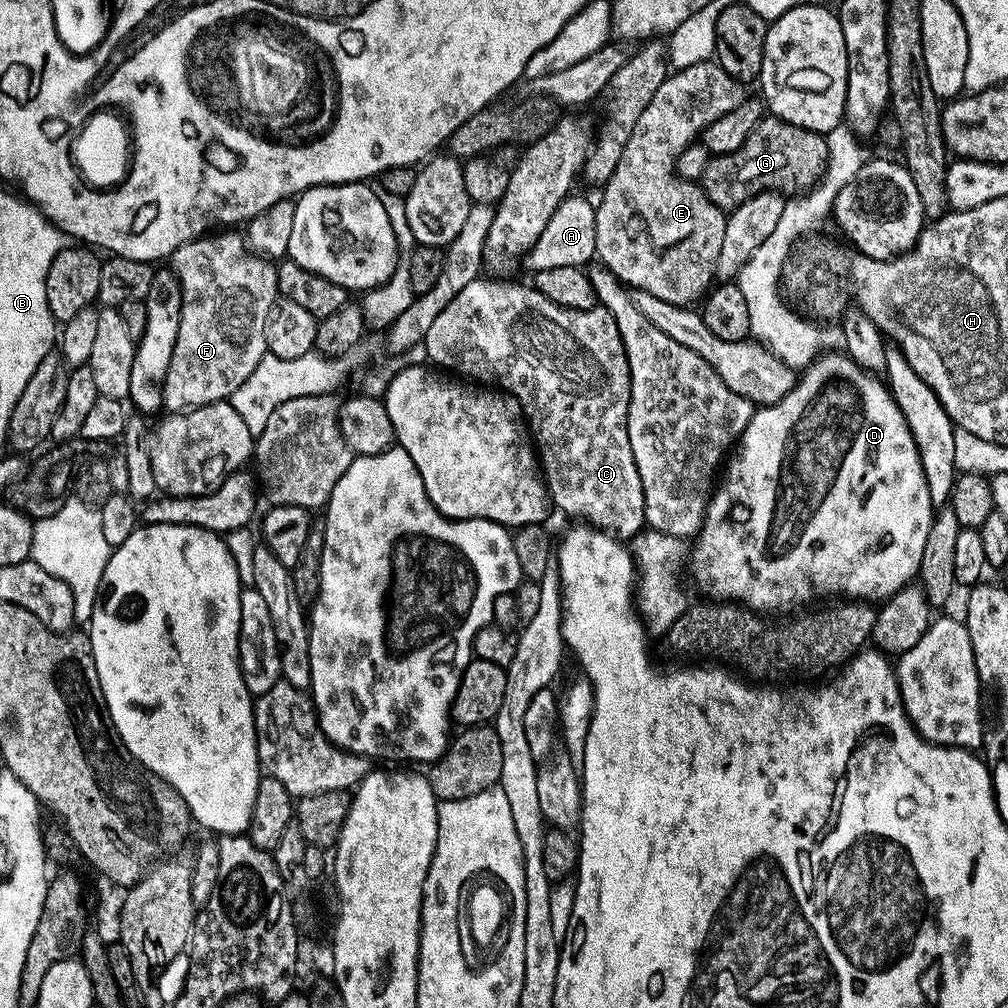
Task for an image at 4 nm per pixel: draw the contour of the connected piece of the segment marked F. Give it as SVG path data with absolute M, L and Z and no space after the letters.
M220 230L215 234L202 235L178 246L178 250L171 254L170 267L180 283L182 310L164 383L164 408L169 413L185 411L186 406L227 401L232 392L238 390L250 378L259 360L268 351L266 318L270 314L270 306L274 306L278 298L277 265L253 252L245 237L236 232L239 231Z

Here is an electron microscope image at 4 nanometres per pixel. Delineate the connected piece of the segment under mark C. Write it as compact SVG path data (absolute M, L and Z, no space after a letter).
M478 278L474 282L470 282L470 286L465 286L458 294L458 298L454 298L454 302L450 302L450 306L446 306L446 310L442 310L442 314L438 314L438 318L434 318L430 330L426 330L426 338L423 343L424 349L428 351L428 360L437 369L451 370L469 381L483 382L488 386L499 386L501 389L507 390L519 402L520 410L524 413L527 427L530 429L531 439L534 441L535 451L538 453L538 464L542 469L544 483L548 485L548 495L555 507L557 504L566 515L577 516L575 518L577 521L593 528L599 528L602 532L609 532L611 536L617 538L635 536L645 527L646 523L643 512L642 481L638 474L638 468L635 466L634 454L631 453L630 438L627 437L630 374L616 320L603 306L597 306L590 310L570 310L550 302L550 298L546 298L546 294L542 294L527 283L524 283L525 285L508 284L512 282L499 282L494 278L484 279Z

